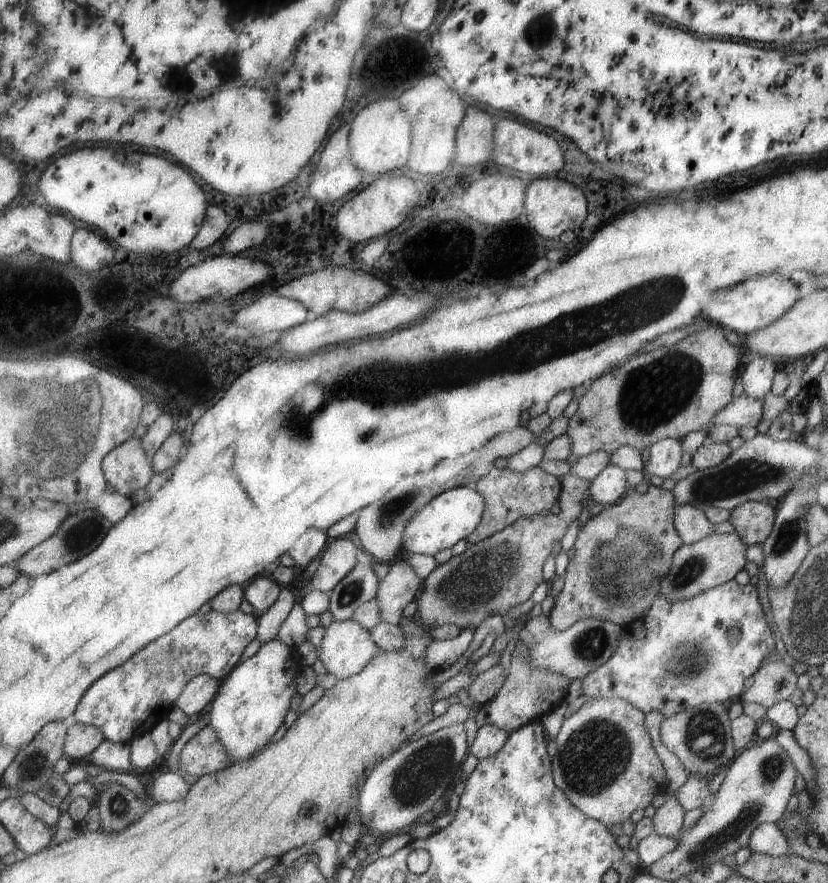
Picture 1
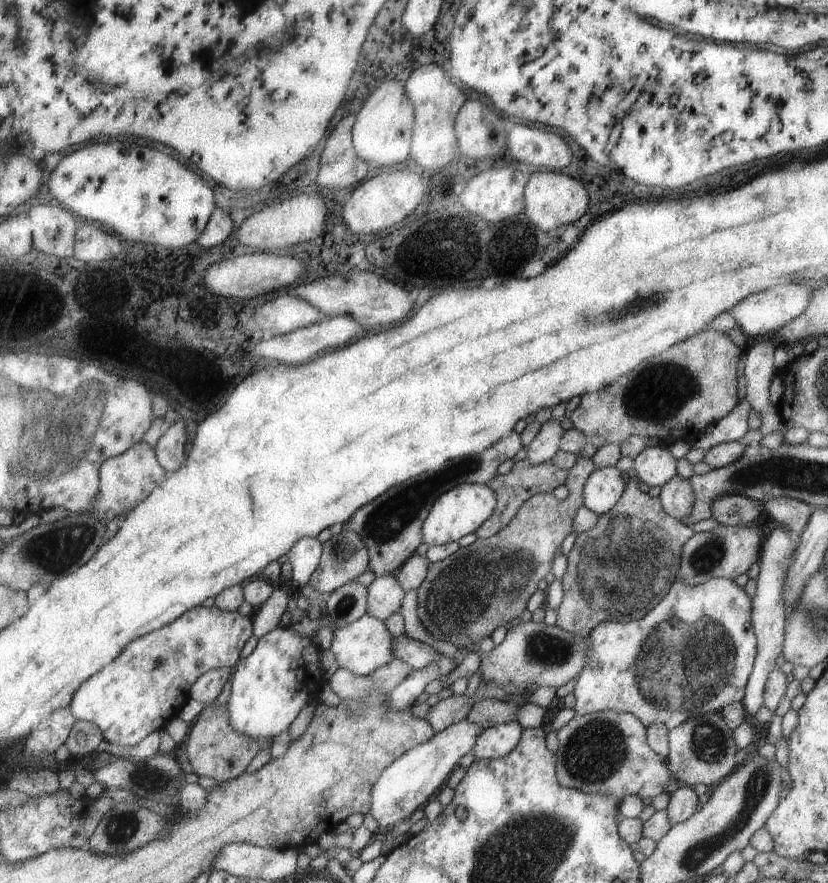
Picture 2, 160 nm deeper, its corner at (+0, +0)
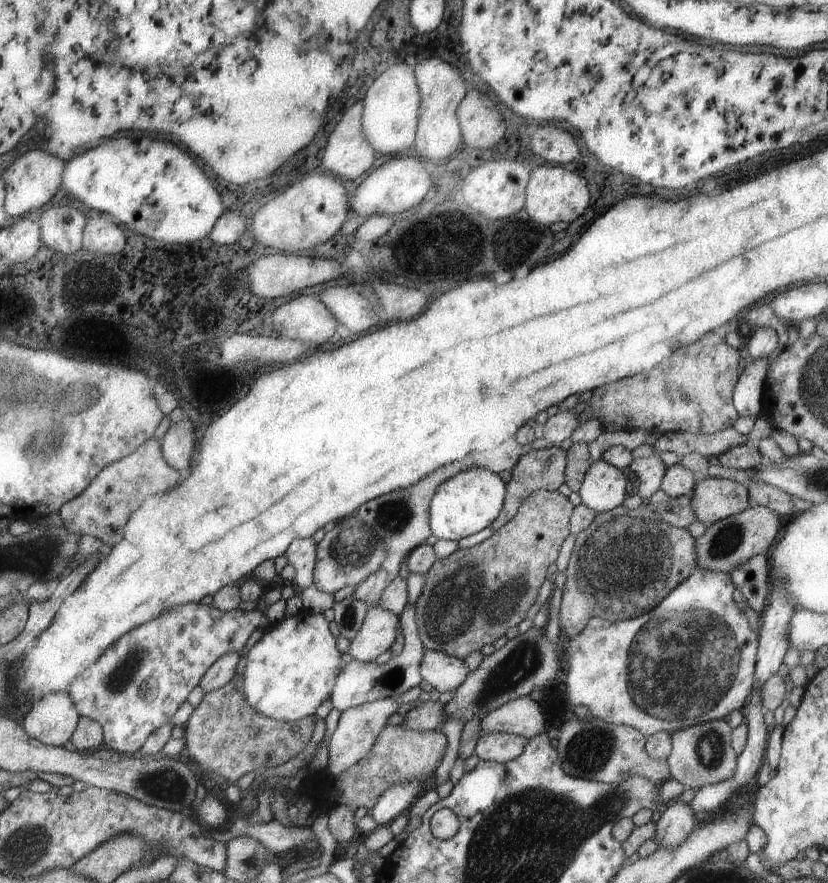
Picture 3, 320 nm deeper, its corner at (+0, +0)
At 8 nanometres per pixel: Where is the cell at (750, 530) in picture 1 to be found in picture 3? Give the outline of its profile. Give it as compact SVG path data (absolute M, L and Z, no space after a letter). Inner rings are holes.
M707 476L696 478L689 498L695 519L706 526L743 512L751 502L746 487L739 482Z

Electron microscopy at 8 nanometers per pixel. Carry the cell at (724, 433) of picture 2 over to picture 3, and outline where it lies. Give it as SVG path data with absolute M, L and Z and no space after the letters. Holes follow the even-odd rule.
M768 356L747 363L737 378L732 392L732 405L738 417L758 418L767 371Z

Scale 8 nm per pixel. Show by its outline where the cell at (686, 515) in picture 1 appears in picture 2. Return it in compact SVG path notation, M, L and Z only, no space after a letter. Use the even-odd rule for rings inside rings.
M675 474L660 488L661 492L658 498L665 514L675 518L677 522L685 523L689 512L691 512L691 506L696 500L689 479L685 480L685 478Z

